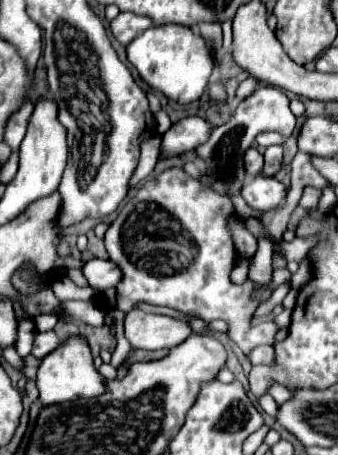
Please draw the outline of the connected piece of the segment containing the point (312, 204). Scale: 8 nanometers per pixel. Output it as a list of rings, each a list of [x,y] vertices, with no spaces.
[[[307,186],[303,190],[303,195],[299,201],[299,205],[302,206],[308,213],[311,213],[312,211],[317,209],[321,195],[321,189]]]

